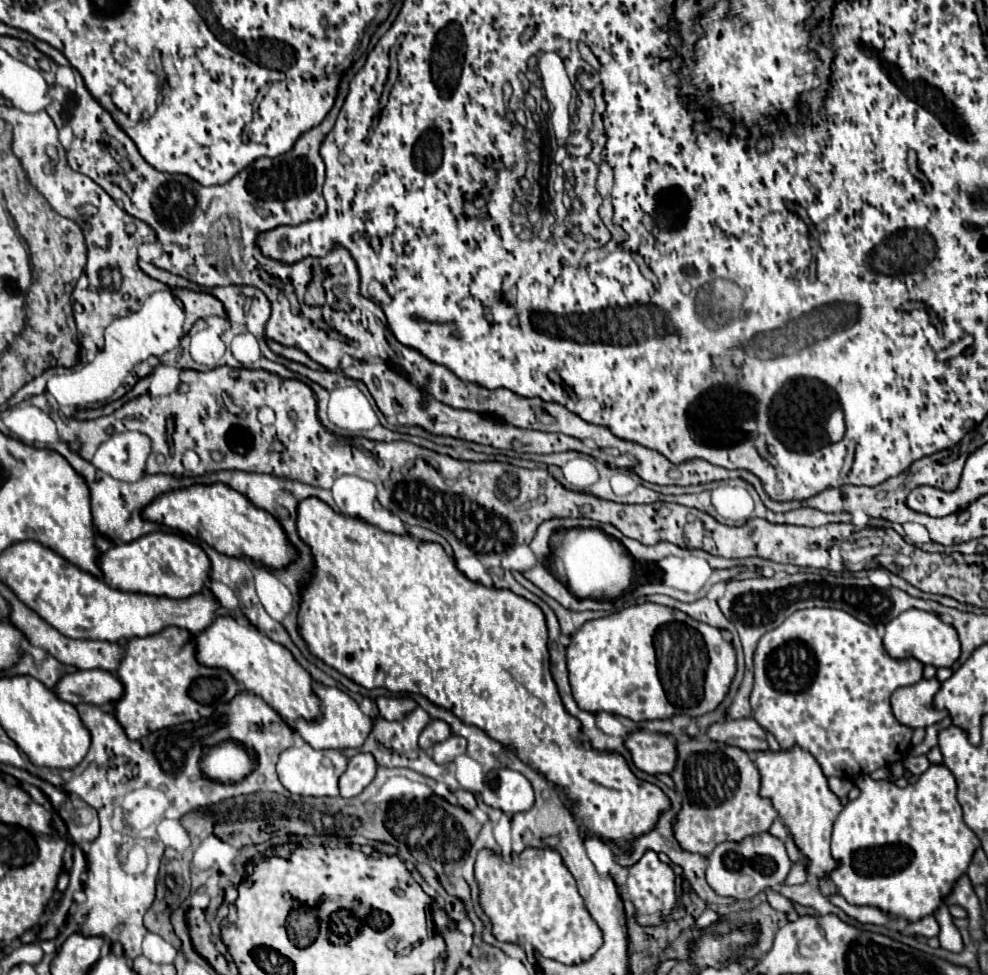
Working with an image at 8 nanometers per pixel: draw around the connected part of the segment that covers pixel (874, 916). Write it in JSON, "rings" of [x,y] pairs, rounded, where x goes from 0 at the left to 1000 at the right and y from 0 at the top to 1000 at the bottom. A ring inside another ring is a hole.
{"rings":[[[844,917],[840,921],[842,927],[846,927],[848,931],[852,931],[860,942],[868,944],[870,948],[887,948],[887,950],[897,950],[901,946],[901,939],[895,937],[891,931],[885,931],[885,929],[864,929],[864,927],[858,927],[850,917]]]}

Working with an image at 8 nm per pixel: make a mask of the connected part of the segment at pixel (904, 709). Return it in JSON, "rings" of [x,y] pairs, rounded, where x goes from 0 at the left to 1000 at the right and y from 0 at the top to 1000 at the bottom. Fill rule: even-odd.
{"rings":[[[947,695],[931,697],[929,702],[909,706],[903,712],[903,730],[907,738],[927,749],[927,747],[939,747],[957,736],[955,730],[943,726],[943,716],[949,710],[949,706],[951,699]]]}

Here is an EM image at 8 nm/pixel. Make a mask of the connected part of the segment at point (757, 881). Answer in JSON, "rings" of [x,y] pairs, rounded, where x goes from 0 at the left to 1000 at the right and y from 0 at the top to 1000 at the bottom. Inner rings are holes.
{"rings":[[[771,853],[771,855],[761,855],[749,864],[731,864],[729,868],[725,868],[725,872],[717,878],[715,905],[729,919],[759,923],[767,915],[773,915],[777,911],[783,913],[789,907],[794,907],[800,890],[802,882],[798,880],[794,864],[777,853]]]}

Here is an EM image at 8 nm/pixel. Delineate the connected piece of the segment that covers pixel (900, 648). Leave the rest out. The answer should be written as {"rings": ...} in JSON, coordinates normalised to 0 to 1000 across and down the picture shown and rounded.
{"rings":[[[917,626],[909,634],[897,640],[895,665],[903,675],[927,675],[933,681],[941,681],[945,685],[964,685],[972,675],[972,658],[968,654],[968,646],[955,640],[947,630],[935,626]]]}

